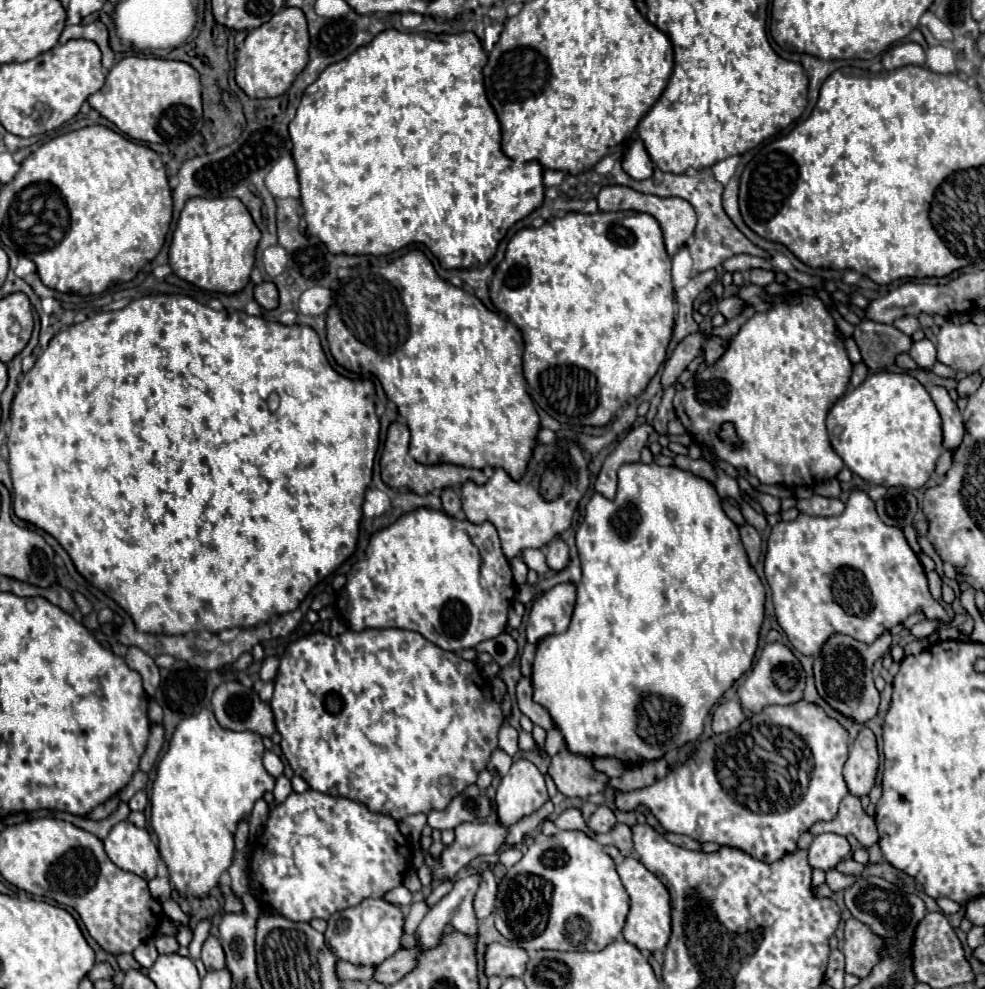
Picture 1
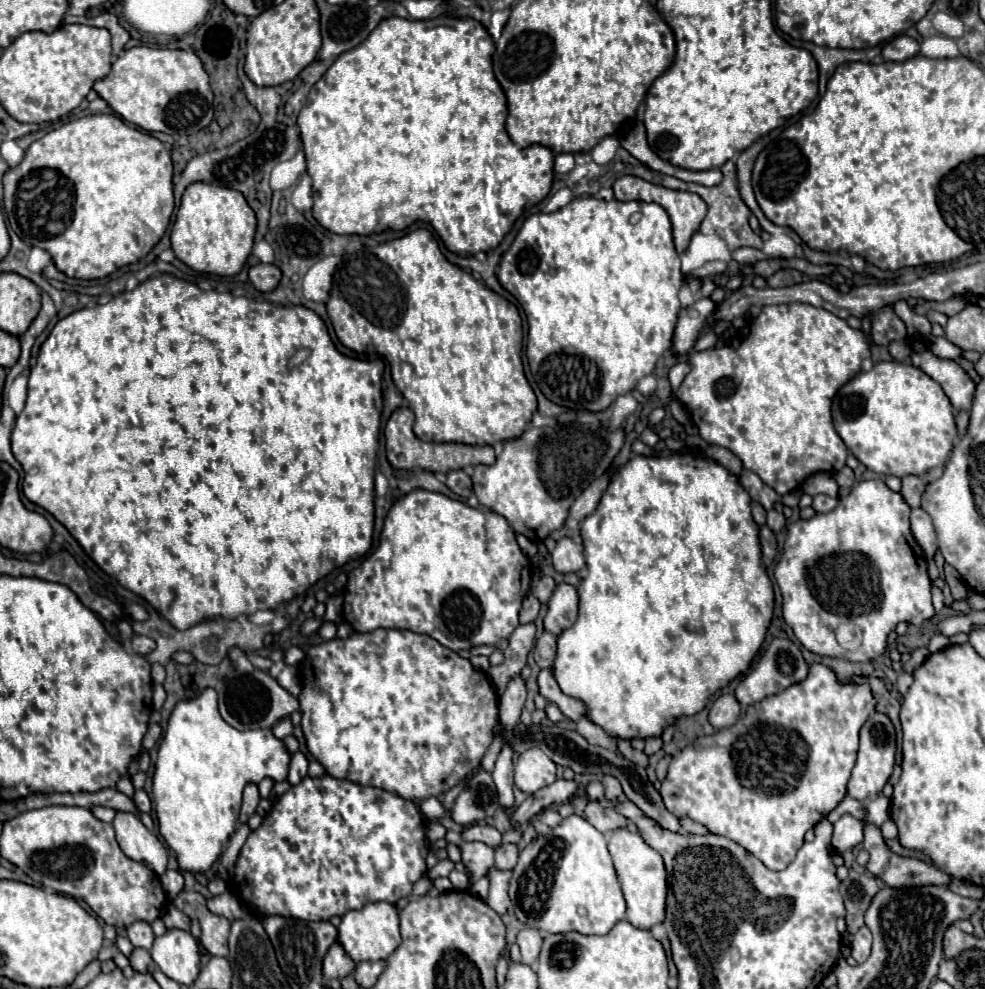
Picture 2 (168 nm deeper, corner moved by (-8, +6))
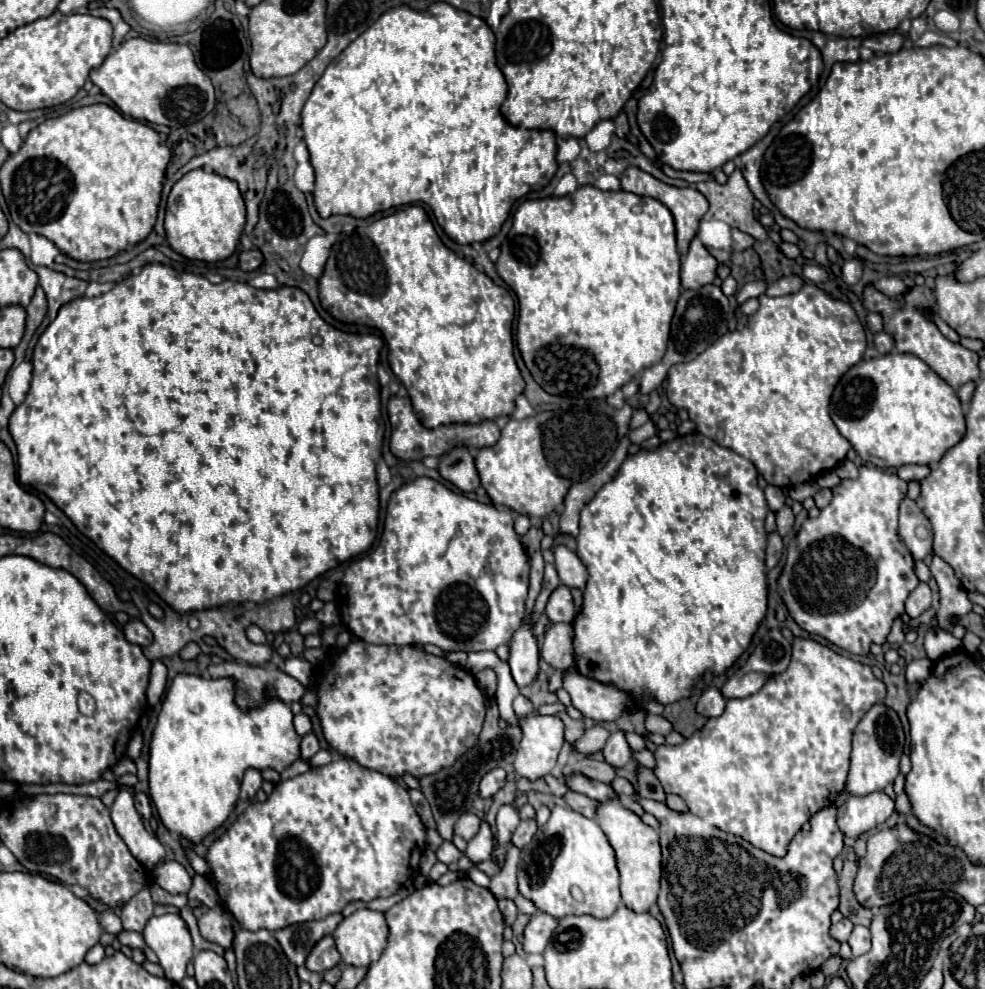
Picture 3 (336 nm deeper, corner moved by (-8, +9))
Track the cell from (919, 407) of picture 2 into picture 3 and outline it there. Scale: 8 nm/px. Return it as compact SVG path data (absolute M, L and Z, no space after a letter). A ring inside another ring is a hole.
M886 354L872 360L862 360L860 364L852 366L838 382L832 404L830 404L830 418L840 430L840 434L852 444L856 454L878 468L900 468L906 464L928 466L938 462L946 450L956 446L964 432L964 414L956 390L952 390L938 374L930 370L926 362L922 362L914 354Z

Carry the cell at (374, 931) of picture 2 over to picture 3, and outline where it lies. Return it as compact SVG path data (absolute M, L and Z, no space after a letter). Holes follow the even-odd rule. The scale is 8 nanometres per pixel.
M360 908L344 918L332 936L344 964L370 966L388 944L388 924L382 912Z

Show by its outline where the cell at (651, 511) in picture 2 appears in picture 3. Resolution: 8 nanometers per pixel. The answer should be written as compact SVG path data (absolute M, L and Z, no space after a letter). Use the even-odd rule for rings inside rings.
M700 432L678 436L672 442L662 444L656 450L640 450L624 460L618 474L604 484L598 494L582 508L580 512L580 534L576 538L578 542L578 556L588 568L588 582L582 596L582 608L574 618L574 662L582 676L592 678L602 684L612 684L614 688L620 688L620 692L626 692L630 698L628 714L634 714L638 708L642 708L644 700L650 696L658 704L672 704L678 700L684 700L692 694L692 688L700 680L704 672L712 674L724 674L750 646L750 640L754 632L758 630L762 618L766 616L768 608L768 584L766 584L766 566L764 566L764 550L766 550L766 530L764 530L764 518L768 512L768 504L764 498L764 490L756 482L756 468L750 460L742 458L740 454L716 444L714 440L708 440Z

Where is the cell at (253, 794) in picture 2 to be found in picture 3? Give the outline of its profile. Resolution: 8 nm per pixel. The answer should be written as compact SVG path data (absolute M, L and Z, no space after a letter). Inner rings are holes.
M254 768L246 770L244 780L242 780L242 792L240 792L242 800L252 800L252 798L256 796L256 792L260 790L260 786L262 786L262 776L260 776L260 772L254 770Z

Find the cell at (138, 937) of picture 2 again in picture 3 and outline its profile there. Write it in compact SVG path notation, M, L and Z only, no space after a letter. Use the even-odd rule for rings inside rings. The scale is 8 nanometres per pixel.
M144 888L128 904L122 906L120 920L124 930L142 932L146 922L152 918L152 910L154 910L154 902L150 898L150 888Z

